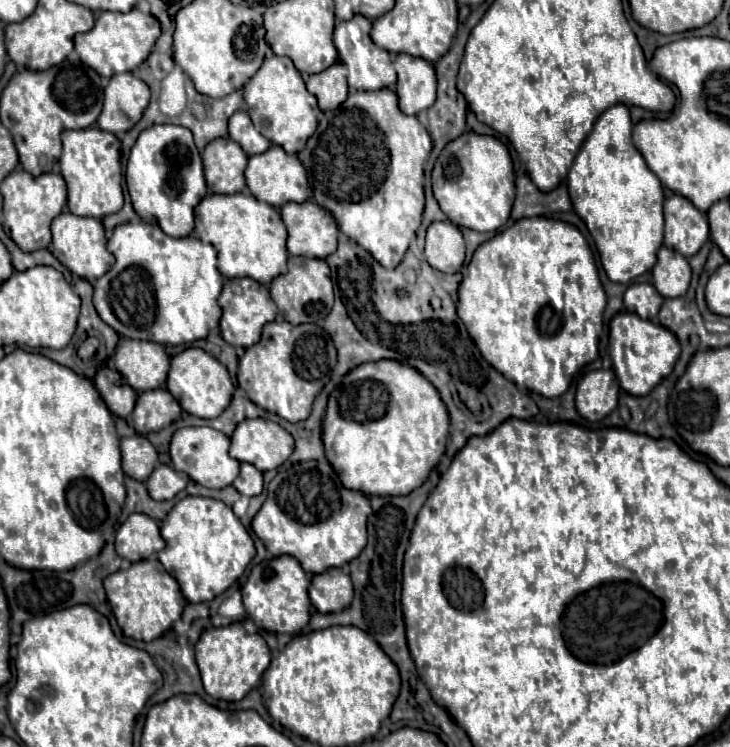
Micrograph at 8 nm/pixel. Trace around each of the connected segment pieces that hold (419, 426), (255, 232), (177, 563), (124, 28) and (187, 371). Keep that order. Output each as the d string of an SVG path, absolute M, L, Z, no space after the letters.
M391 359L359 365L345 375L341 385L329 395L327 415L323 419L323 445L331 467L347 489L381 497L409 495L429 477L429 471L445 453L449 413L437 389L413 367Z
M235 193L235 195L207 195L197 207L195 207L195 237L199 237L203 243L211 243L217 251L217 263L219 271L225 277L251 277L259 283L269 285L277 275L287 271L287 229L281 221L281 215L275 211L275 207L257 201L253 195Z
M183 497L161 521L165 549L157 553L189 603L211 601L229 589L255 557L255 545L231 507L209 497Z
M131 9L129 13L103 11L89 33L75 37L75 51L87 67L93 67L103 77L113 77L117 73L135 71L149 57L149 51L153 49L157 37L159 29L155 17L143 17L143 13L137 9Z
M191 347L171 359L167 391L181 403L181 407L187 413L191 413L195 417L211 419L211 417L221 415L221 411L229 405L235 387L233 387L233 381L225 369L225 365L221 365L215 357L211 357L203 349Z

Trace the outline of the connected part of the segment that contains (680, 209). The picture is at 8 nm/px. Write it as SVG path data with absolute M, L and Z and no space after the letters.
M673 195L665 199L665 245L681 251L685 257L693 257L709 237L707 215L695 209L695 205L681 197Z

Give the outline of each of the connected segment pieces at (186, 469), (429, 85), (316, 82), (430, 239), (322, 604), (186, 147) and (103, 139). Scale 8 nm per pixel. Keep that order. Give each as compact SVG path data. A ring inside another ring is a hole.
M185 427L175 431L171 441L171 461L177 471L187 473L195 483L209 489L223 489L239 475L239 461L229 455L231 439L211 427Z
M397 55L397 95L399 107L405 115L417 115L423 109L429 109L437 99L437 79L433 65L421 57Z
M337 61L329 69L309 75L307 91L317 97L321 111L339 107L347 99L347 67Z
M451 221L431 223L425 239L425 257L441 273L457 273L465 263L465 241L461 229Z
M329 569L311 579L309 597L319 613L337 613L349 607L353 599L351 577L341 569Z
M153 125L145 129L131 149L125 181L141 219L157 223L169 237L187 237L193 231L193 207L207 195L207 185L189 129L179 125Z
M87 127L81 131L63 131L63 153L59 159L61 175L69 189L69 211L73 215L85 215L103 219L105 215L117 213L123 207L123 171L119 161L121 143L113 133L101 131L99 127Z

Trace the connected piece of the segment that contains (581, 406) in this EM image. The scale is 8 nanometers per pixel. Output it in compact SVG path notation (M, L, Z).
M589 371L577 383L575 405L583 419L595 423L607 417L617 407L619 383L613 371Z

